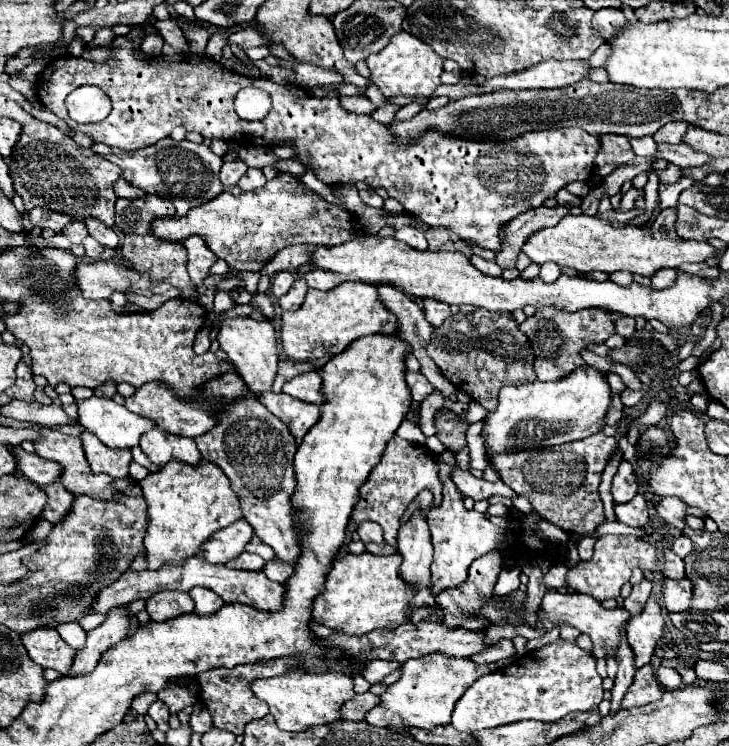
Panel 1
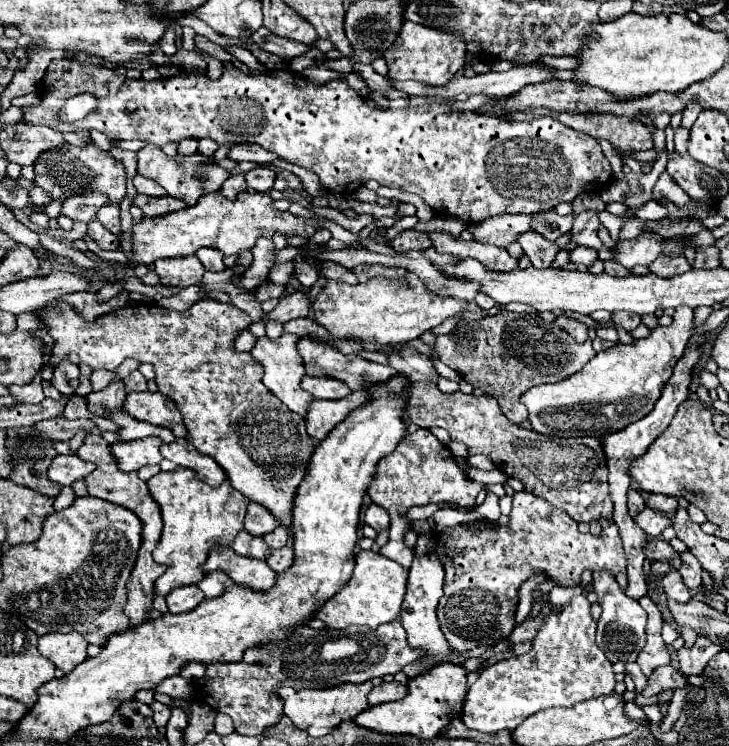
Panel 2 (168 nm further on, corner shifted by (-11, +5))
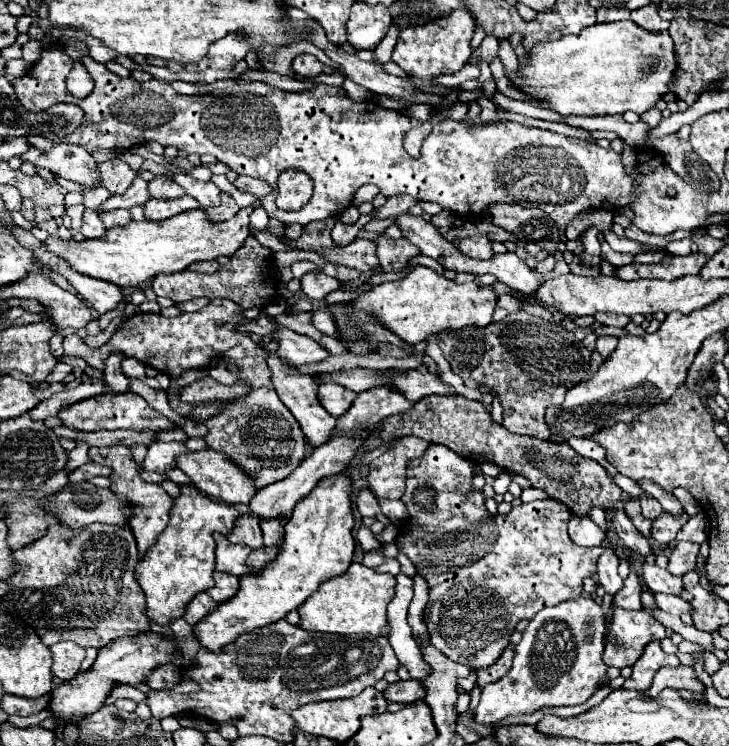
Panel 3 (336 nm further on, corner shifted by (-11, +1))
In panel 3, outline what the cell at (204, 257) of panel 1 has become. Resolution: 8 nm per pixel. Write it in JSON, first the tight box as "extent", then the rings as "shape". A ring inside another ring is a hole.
{"extent":[189,261,221,273],"shape":[[[199,261],[199,263],[189,265],[191,271],[199,271],[199,273],[215,273],[219,267],[221,267],[219,261]]]}

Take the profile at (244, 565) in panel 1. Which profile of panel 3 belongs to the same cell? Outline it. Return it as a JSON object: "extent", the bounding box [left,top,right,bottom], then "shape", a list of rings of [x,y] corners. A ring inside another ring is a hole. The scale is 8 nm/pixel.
{"extent":[229,515,265,549],"shape":[[[241,515],[237,519],[237,525],[235,525],[235,531],[233,535],[229,537],[231,543],[243,543],[243,545],[249,545],[251,549],[261,549],[265,547],[263,545],[263,533],[261,533],[261,527],[259,527],[259,519],[255,519],[253,515]]]}

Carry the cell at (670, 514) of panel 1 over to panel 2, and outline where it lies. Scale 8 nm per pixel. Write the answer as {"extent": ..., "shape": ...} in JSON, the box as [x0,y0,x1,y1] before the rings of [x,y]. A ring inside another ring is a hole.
{"extent":[645,493,677,513],"shape":[[[651,493],[649,499],[645,501],[647,507],[661,511],[661,513],[673,513],[677,511],[677,499],[675,497],[667,497],[667,495],[659,495],[659,493]]]}

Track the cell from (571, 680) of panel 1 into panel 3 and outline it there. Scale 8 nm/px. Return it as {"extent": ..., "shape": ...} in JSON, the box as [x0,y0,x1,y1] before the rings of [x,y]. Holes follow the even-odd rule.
{"extent":[473,597,609,727],"shape":[[[591,597],[569,599],[539,611],[523,631],[511,671],[481,689],[473,721],[491,727],[505,717],[533,715],[543,707],[583,705],[591,695],[609,685],[607,665],[601,659],[603,631],[605,615]]]}

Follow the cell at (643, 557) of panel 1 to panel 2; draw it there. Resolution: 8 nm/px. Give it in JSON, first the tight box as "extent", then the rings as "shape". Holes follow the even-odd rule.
{"extent":[437,491,627,653],"shape":[[[527,491],[513,495],[509,523],[505,527],[499,525],[495,535],[491,531],[473,531],[469,525],[455,525],[437,533],[437,553],[445,567],[445,593],[437,615],[449,647],[457,653],[467,653],[475,647],[495,647],[511,635],[519,587],[533,575],[545,575],[559,587],[577,587],[585,569],[619,573],[627,567],[619,531],[611,519],[603,525],[599,537],[583,535],[577,529],[577,521],[563,509]]]}

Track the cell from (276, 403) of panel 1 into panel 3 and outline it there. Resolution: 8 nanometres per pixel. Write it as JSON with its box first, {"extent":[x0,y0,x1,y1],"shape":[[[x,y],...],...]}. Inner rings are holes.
{"extent":[331,385,411,435],"shape":[[[387,385],[361,391],[357,393],[357,399],[347,409],[347,413],[337,417],[337,427],[331,435],[345,435],[351,431],[373,431],[377,423],[381,423],[385,417],[403,413],[411,409],[411,405],[411,401],[403,399],[403,395],[399,395]]]}

